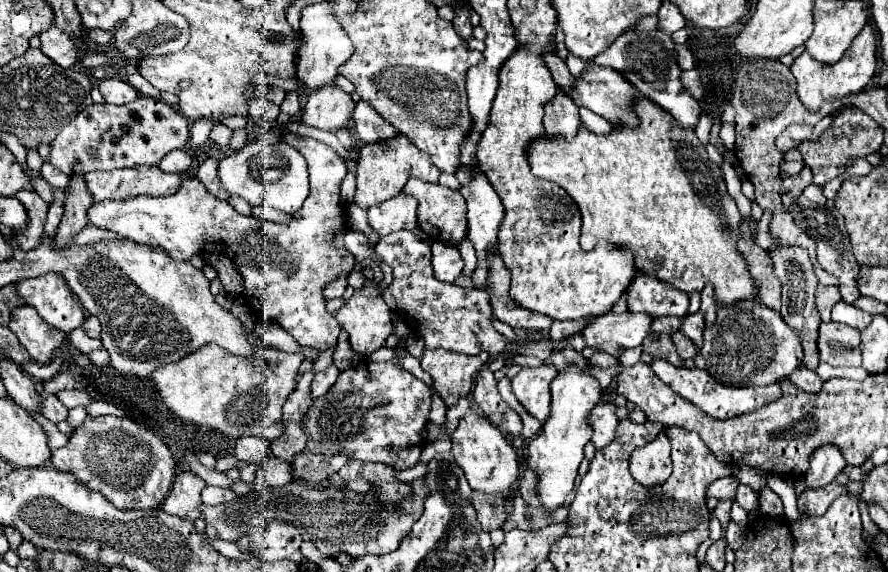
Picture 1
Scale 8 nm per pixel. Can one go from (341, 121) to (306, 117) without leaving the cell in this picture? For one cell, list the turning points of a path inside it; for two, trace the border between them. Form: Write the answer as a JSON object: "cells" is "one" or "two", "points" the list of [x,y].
{"cells":"one","points":[[323,121]]}

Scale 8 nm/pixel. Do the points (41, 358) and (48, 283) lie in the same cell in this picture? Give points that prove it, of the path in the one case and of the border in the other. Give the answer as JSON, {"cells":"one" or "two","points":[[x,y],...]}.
{"cells":"two","points":[[26,305],[36,308],[39,316],[49,326],[66,333]]}

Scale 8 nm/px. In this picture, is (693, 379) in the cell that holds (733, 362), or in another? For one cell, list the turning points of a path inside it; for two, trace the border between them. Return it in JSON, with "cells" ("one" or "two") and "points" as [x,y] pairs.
{"cells":"two","points":[[706,369],[706,371],[713,378],[715,378],[716,381],[719,381],[721,382],[721,384],[727,386],[767,386],[767,384],[776,383]]}

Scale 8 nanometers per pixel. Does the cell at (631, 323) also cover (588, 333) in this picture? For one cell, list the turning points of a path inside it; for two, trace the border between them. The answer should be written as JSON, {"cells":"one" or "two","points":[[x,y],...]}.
{"cells":"one","points":[[609,327]]}

